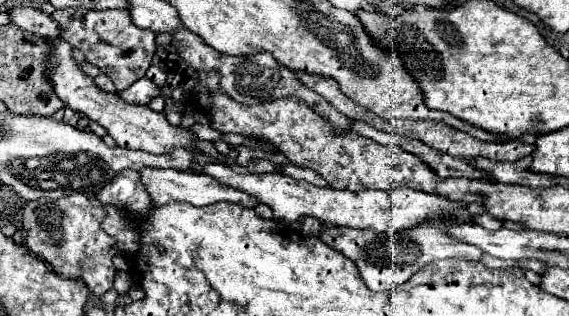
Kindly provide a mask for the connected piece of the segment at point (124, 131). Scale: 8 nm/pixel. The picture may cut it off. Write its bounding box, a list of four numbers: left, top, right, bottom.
[45,38,203,154]

